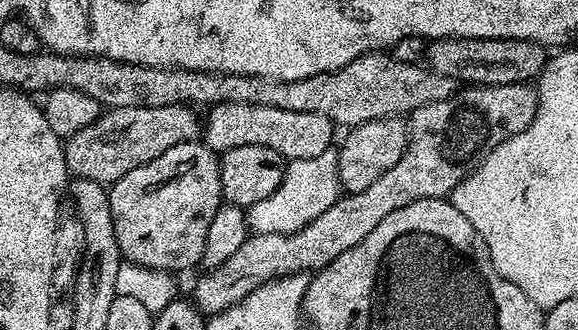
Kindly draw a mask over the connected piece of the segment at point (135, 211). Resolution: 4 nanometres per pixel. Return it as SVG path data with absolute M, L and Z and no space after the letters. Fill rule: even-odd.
M204 141L180 143L167 153L159 153L155 161L131 169L127 177L108 188L111 201L111 221L115 225L115 237L122 256L138 267L150 267L156 271L178 273L188 267L197 267L203 257L203 245L207 245L207 229L211 220L223 205L221 194L221 160Z

